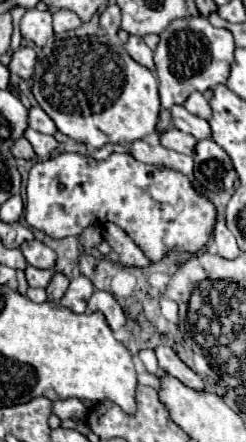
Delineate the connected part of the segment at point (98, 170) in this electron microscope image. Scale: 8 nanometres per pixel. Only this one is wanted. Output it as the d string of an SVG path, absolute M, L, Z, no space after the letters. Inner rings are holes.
M61 153L31 167L25 219L53 239L77 237L89 225L115 223L155 263L175 249L189 255L201 251L213 233L217 209L205 193L193 189L191 181L171 167L147 165L125 153L111 153L105 161L83 153Z

